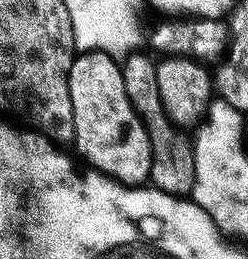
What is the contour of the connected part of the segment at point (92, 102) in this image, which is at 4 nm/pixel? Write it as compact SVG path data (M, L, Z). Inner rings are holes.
M79 52L69 70L69 98L73 104L73 148L88 160L86 163L94 171L110 176L118 184L142 185L151 174L151 147L145 126L133 110L129 94L125 94L125 78L120 61L104 52Z

